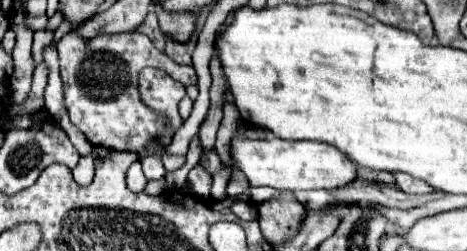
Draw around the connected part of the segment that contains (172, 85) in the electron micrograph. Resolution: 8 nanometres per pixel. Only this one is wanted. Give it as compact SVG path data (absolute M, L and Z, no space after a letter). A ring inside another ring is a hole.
M145 68L141 72L139 82L141 82L139 92L141 92L141 98L145 100L145 104L151 104L151 108L161 114L169 114L169 122L171 122L173 130L165 132L165 136L161 136L163 144L169 144L173 138L173 132L183 122L177 112L177 104L185 96L185 86L179 84L177 80L173 80L163 70L155 68Z

